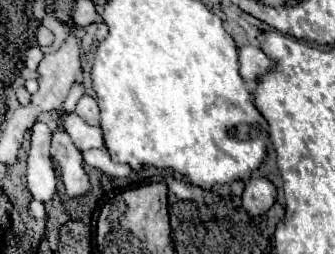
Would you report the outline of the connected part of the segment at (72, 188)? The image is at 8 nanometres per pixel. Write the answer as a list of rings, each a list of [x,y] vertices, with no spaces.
[[[53,130],[51,158],[59,164],[67,196],[81,198],[89,192],[89,176],[83,168],[83,154],[75,148],[65,130]]]

